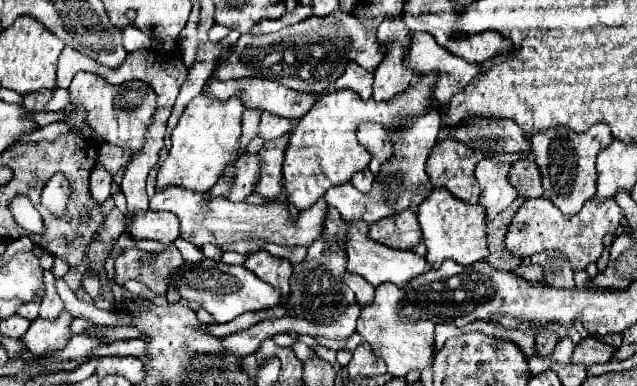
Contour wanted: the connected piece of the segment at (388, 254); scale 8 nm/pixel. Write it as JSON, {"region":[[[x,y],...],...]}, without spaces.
{"region":[[[331,207],[331,213],[327,213],[327,237],[329,239],[335,239],[335,237],[345,237],[347,235],[347,271],[349,273],[357,273],[361,277],[365,277],[371,285],[381,285],[381,283],[395,283],[397,287],[405,289],[405,285],[431,271],[433,265],[429,261],[425,261],[423,257],[419,257],[417,253],[413,251],[397,251],[397,249],[387,249],[385,245],[379,245],[375,241],[371,241],[367,237],[367,225],[363,221],[351,221],[349,227],[347,227],[347,221],[339,215],[337,209]]]}

